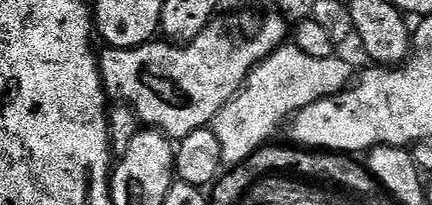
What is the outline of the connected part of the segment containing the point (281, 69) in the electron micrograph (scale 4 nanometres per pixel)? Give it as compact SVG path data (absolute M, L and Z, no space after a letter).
M294 43L281 45L250 70L243 87L234 99L230 99L230 103L226 103L226 107L222 107L222 111L218 111L210 126L218 135L218 143L222 143L224 165L231 167L254 155L254 151L269 144L275 138L272 136L279 129L281 132L292 116L302 111L302 107L310 107L310 103L318 103L349 88L353 77L351 63L343 61L340 55L314 59Z

